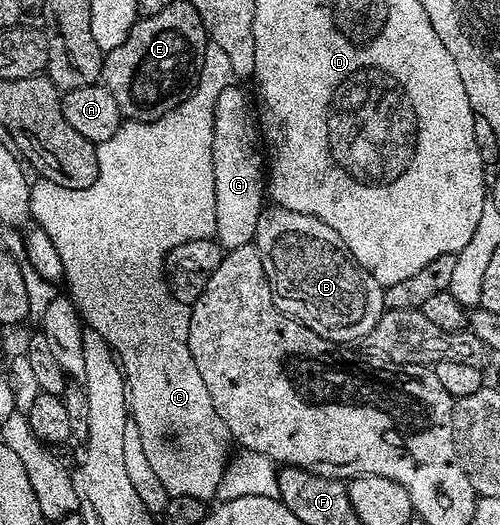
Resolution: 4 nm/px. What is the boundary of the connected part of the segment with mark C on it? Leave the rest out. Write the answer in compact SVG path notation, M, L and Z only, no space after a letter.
M206 45L197 80L175 109L153 122L122 121L111 140L96 143L99 176L95 184L85 190L72 190L38 177L29 188L32 221L47 232L55 252L59 252L65 269L63 282L69 285L68 297L77 307L82 323L107 340L121 363L131 422L135 430L137 426L146 464L161 481L166 495L195 496L202 500L217 498L219 480L231 457L231 439L227 424L223 424L219 412L215 412L215 404L211 404L207 384L203 384L203 376L199 376L199 368L195 368L189 351L190 307L177 301L165 269L167 256L179 244L216 235L213 117L219 92L234 82L227 52Z

